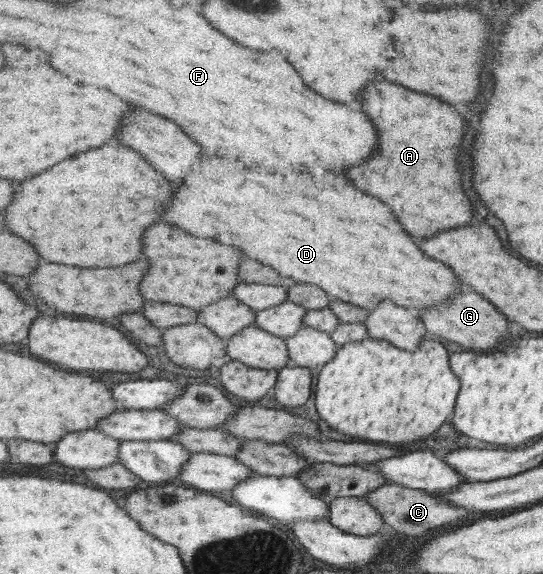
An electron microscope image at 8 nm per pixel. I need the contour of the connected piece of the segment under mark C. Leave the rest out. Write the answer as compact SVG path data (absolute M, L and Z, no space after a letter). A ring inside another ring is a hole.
M394 483L380 486L374 492L367 494L366 498L384 516L387 529L398 534L424 537L424 535L430 535L434 529L440 529L446 525L458 525L458 523L462 525L462 521L476 517L476 513L484 513L450 504L440 496L432 495L422 489L409 489Z

